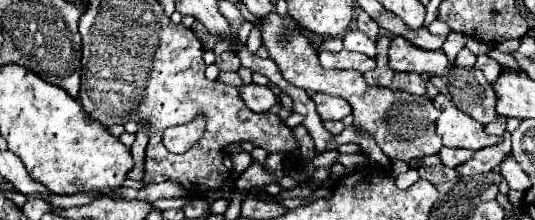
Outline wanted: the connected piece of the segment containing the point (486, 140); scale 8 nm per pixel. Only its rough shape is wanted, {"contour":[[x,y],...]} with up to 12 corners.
{"contour":[[444,95],[436,129],[446,147],[478,151],[502,141]]}

